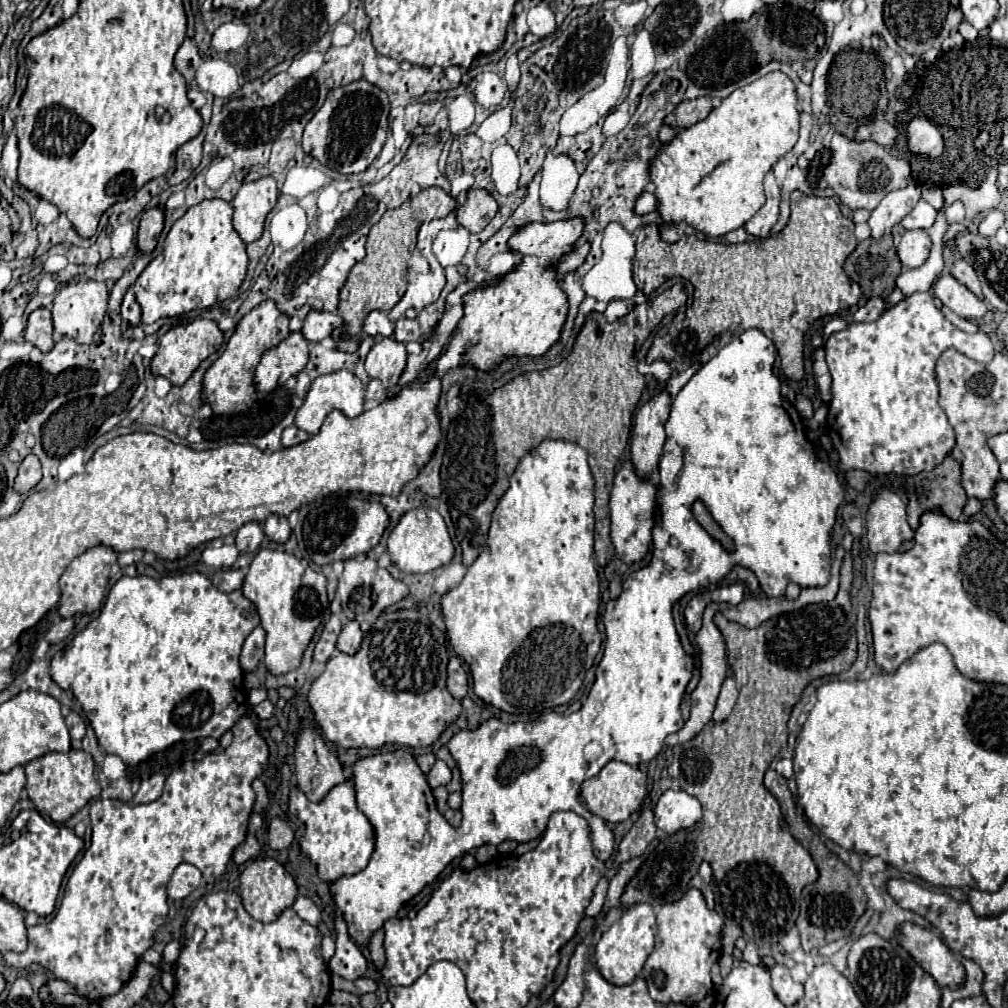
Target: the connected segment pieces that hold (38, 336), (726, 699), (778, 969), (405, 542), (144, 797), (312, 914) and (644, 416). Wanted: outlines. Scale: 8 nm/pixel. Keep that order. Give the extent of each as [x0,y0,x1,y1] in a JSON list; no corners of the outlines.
[[24,307,54,351],[714,677,738,723],[770,965,804,1005],[388,507,454,573],[134,773,166,803],[292,897,320,925],[632,389,672,475]]

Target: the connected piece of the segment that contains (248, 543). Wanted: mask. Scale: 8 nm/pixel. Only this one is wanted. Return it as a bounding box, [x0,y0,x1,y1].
[236,521,264,553]

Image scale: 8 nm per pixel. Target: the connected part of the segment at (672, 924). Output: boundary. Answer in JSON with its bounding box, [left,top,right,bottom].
[642,887,722,1007]

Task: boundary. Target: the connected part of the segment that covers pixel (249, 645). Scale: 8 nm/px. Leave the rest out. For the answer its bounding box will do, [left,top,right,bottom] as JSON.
[240,625,266,671]

